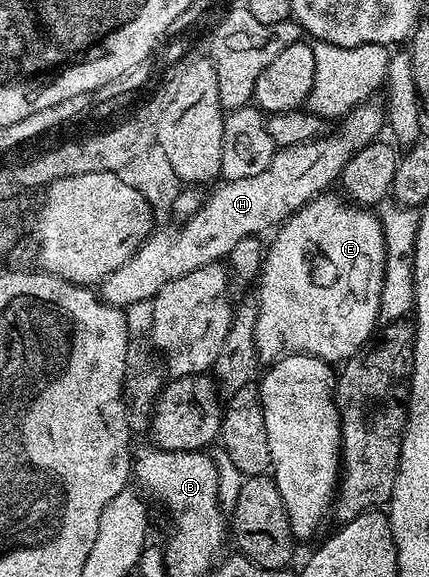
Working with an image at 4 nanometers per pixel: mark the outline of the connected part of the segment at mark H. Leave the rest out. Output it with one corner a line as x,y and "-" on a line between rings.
358,106
349,113
348,116
344,117
340,121
341,132
333,132
328,136
328,134
322,134
315,140
308,140
302,144
296,144
295,146
287,146
286,148
277,148
274,151
271,162
267,166
267,170
263,170
263,174
255,174
251,178
239,178
238,180
225,180
224,182
218,183
216,187
212,189
214,192
210,191
208,193
207,199
204,204
201,205
201,209
193,215
190,220
185,224
179,224
176,226
168,226
169,228
158,227
149,237
142,242
139,246
139,250
131,258
127,258
127,262
123,262
123,266
119,266
119,270
115,270
111,275
104,277
99,284
99,295
102,300
107,301
109,304
116,304
118,306
126,306
125,304
141,304
144,302
152,301
155,294
159,294
159,290
163,290
163,286
167,286
167,282
175,282
175,278
179,278
183,274
191,274
191,270
199,270
199,266
207,266
208,264
215,264
224,261
230,254
231,250
235,247
235,242
239,242
241,238
247,238
248,236
258,236
260,237
263,232
276,229
278,226
285,223
289,217
295,215
303,205
309,203
310,200
314,200
316,196
322,195
326,190
338,183
341,171
347,166
347,162
352,156
355,155
359,150
363,150
363,146
374,143
378,139
377,136
383,132
383,112
380,107
369,108
370,106

